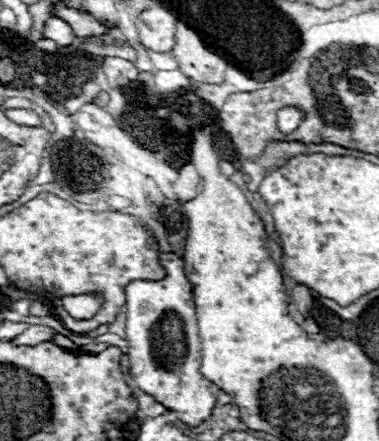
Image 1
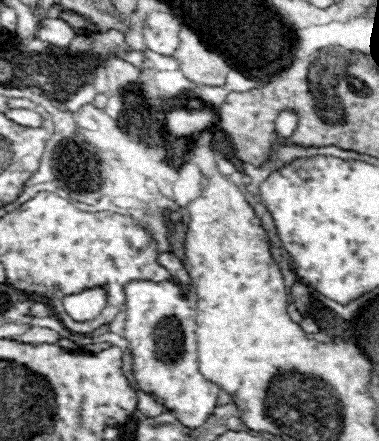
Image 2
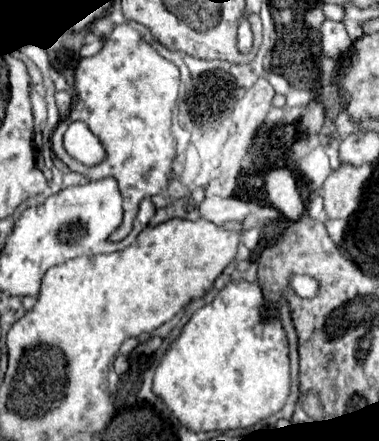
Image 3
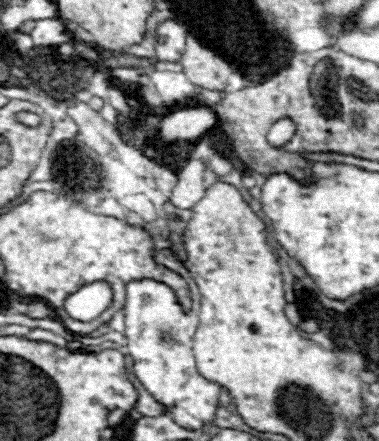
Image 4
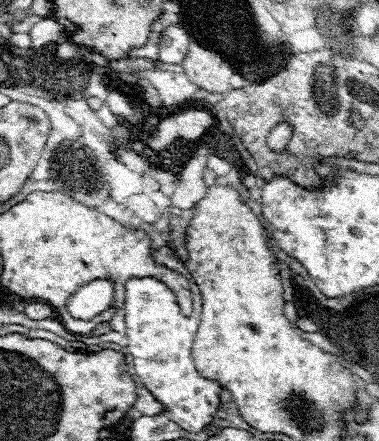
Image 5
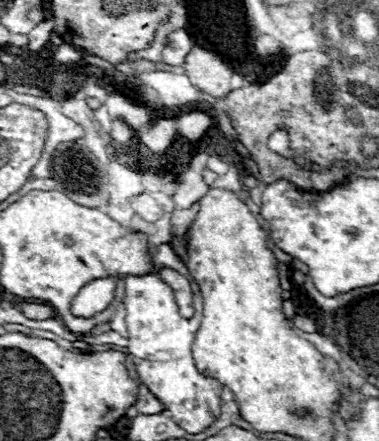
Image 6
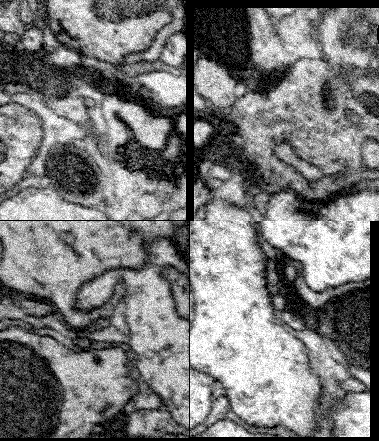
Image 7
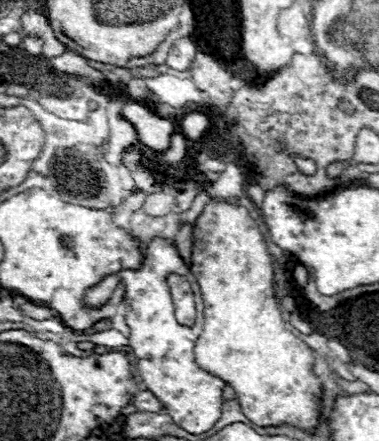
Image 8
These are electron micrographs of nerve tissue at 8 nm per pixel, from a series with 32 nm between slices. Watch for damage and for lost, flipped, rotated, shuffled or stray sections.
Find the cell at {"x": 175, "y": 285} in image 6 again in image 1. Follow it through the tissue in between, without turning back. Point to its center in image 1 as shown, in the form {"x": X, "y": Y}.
{"x": 49, "y": 248}

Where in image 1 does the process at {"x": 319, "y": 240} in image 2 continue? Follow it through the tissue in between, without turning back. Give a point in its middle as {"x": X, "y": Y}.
{"x": 339, "y": 219}

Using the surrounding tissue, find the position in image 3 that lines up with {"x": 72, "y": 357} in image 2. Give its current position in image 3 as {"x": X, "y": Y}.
{"x": 26, "y": 144}

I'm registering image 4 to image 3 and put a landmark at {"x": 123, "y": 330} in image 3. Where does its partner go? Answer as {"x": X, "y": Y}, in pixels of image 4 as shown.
{"x": 277, "y": 314}

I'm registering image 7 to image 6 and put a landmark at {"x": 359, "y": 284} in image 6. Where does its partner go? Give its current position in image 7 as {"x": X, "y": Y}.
{"x": 350, "y": 280}

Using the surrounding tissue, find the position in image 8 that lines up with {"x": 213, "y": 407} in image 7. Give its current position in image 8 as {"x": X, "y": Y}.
{"x": 222, "y": 411}

